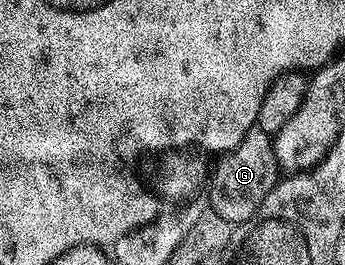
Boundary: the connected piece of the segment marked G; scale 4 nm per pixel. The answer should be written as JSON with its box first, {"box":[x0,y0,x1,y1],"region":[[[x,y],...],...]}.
{"box":[207,126,279,225],"region":[[[255,126],[249,130],[247,137],[243,137],[243,141],[239,141],[237,148],[224,152],[218,158],[221,160],[218,161],[217,168],[214,166],[208,176],[207,194],[209,193],[208,206],[219,213],[219,217],[234,225],[248,223],[259,209],[263,197],[271,193],[279,178],[273,141],[274,136],[268,135],[262,127]]]}

